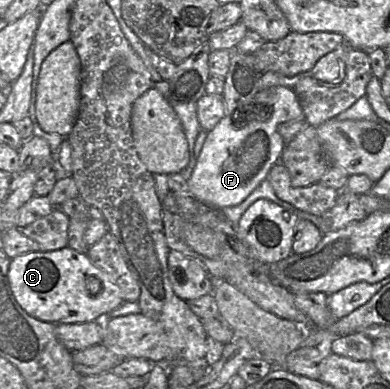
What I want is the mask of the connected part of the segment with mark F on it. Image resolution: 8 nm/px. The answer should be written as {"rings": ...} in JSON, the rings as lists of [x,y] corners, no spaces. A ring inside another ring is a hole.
{"rings":[[[286,86],[261,90],[246,108],[242,124],[233,122],[232,115],[225,115],[208,131],[192,175],[187,180],[190,195],[215,210],[238,205],[266,179],[272,166],[280,162],[287,143],[278,133],[278,126],[304,118],[294,89]]]}

